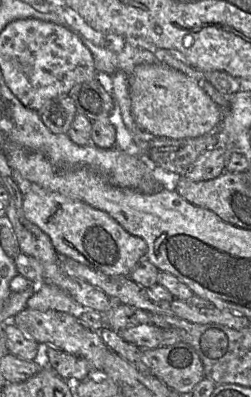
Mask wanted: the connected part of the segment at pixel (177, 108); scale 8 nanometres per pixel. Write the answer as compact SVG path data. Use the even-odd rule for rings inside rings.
M165 63L141 64L128 76L131 112L136 124L154 137L172 139L195 138L215 131L222 120L223 110L200 88L198 81Z

